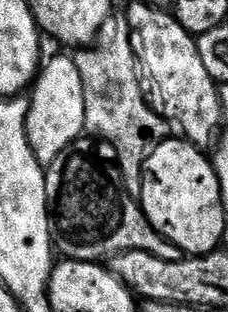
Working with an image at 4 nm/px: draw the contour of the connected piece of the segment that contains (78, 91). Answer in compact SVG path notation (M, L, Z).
M55 55L48 64L46 62L30 95L27 109L29 145L39 163L50 165L57 162L58 164L78 144L75 142L86 128L86 87L82 83L81 74L72 56Z

